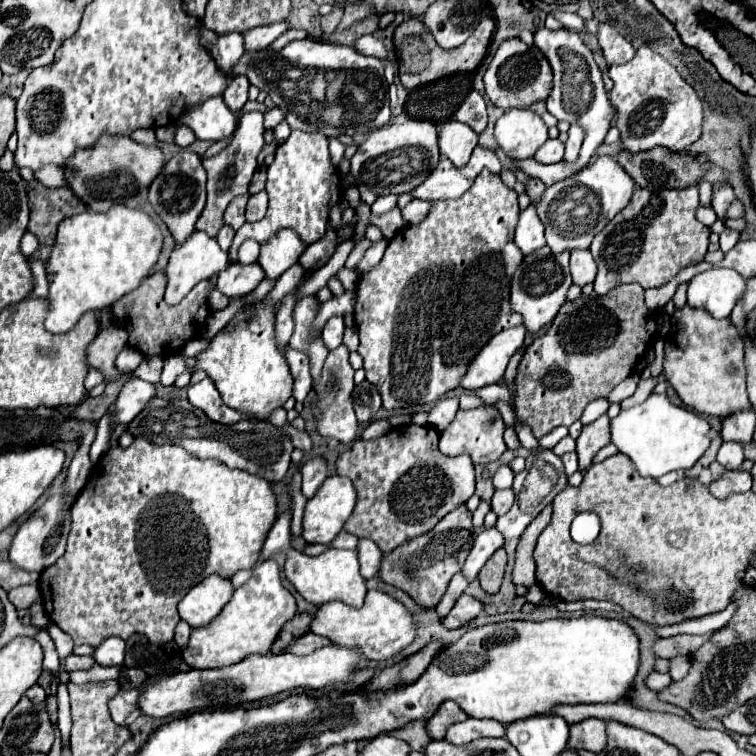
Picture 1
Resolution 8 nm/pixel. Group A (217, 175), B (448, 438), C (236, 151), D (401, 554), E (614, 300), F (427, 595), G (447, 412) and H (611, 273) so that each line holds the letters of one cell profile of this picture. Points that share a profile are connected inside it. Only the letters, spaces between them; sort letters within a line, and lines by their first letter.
A C
B
D F
E
G
H

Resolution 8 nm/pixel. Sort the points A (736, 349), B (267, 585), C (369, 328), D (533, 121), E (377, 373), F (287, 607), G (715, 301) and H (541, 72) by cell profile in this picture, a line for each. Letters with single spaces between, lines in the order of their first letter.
A
B F
C E
D
G
H

